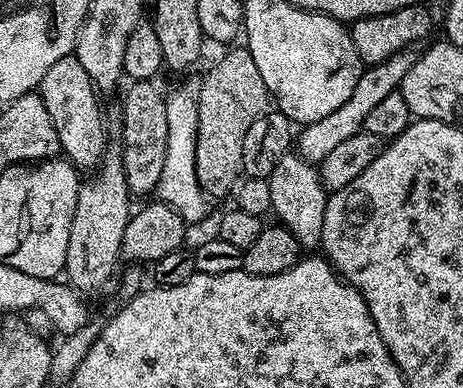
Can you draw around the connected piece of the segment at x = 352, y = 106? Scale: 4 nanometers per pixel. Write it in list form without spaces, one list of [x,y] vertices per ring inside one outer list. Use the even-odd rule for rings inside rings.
[[[412,48],[404,49],[402,53],[391,55],[391,59],[383,59],[383,63],[368,66],[362,72],[359,83],[355,83],[355,91],[351,91],[351,99],[339,107],[339,111],[331,111],[331,115],[323,115],[323,119],[313,121],[304,126],[296,134],[295,145],[304,156],[314,163],[327,159],[328,153],[339,143],[351,139],[351,135],[362,132],[365,128],[367,115],[383,100],[386,95],[398,92],[401,87],[403,75],[411,71],[411,67],[418,59],[418,54]]]

